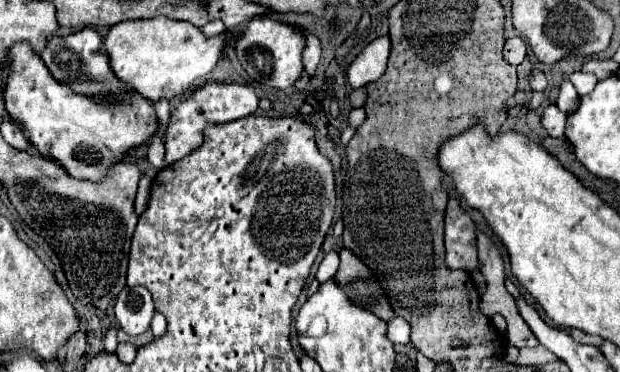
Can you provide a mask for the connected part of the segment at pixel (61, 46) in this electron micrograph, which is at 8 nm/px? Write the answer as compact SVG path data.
M84 28L84 30L80 30L76 34L68 34L68 36L52 34L48 38L44 54L40 54L40 56L58 82L68 84L74 92L102 100L106 96L114 96L120 92L120 88L118 88L120 80L116 76L112 76L108 56L98 52L100 42L102 42L102 36L92 28Z

